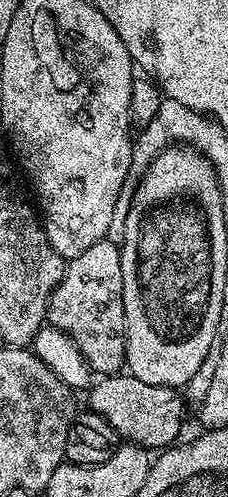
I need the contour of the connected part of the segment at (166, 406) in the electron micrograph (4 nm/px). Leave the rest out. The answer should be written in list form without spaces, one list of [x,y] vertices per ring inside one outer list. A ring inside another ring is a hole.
[[[120,372],[92,381],[87,392],[90,413],[100,414],[124,443],[142,446],[148,452],[159,452],[179,438],[185,417],[185,398],[178,389],[145,384],[145,380],[137,380],[129,372]]]

